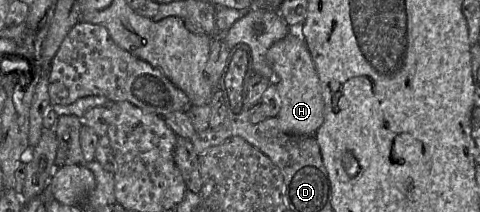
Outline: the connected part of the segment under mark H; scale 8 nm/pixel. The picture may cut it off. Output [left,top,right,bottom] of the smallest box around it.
[266,32,324,135]

